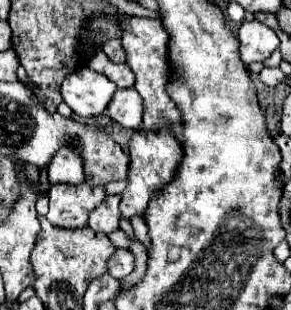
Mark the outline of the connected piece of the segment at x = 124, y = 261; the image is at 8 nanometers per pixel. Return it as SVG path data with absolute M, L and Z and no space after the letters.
M117 249L113 259L109 259L109 275L119 279L119 281L125 279L133 269L135 269L135 263L133 263L133 253L131 251Z

